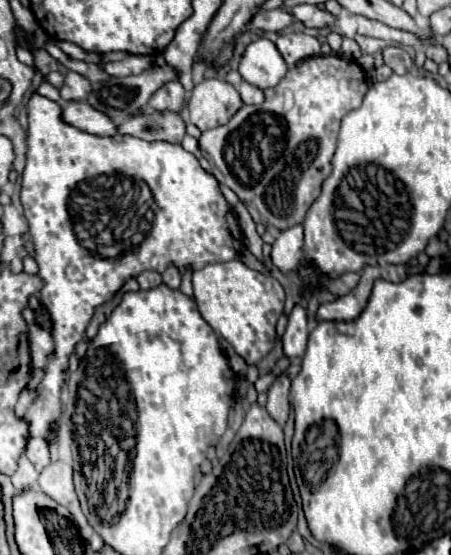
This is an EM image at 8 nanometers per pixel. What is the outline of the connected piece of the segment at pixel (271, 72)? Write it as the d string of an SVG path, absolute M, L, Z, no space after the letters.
M263 37L247 45L239 63L241 77L259 89L275 87L285 71L287 65L281 59L281 53L277 51L277 47L273 47L269 39Z

